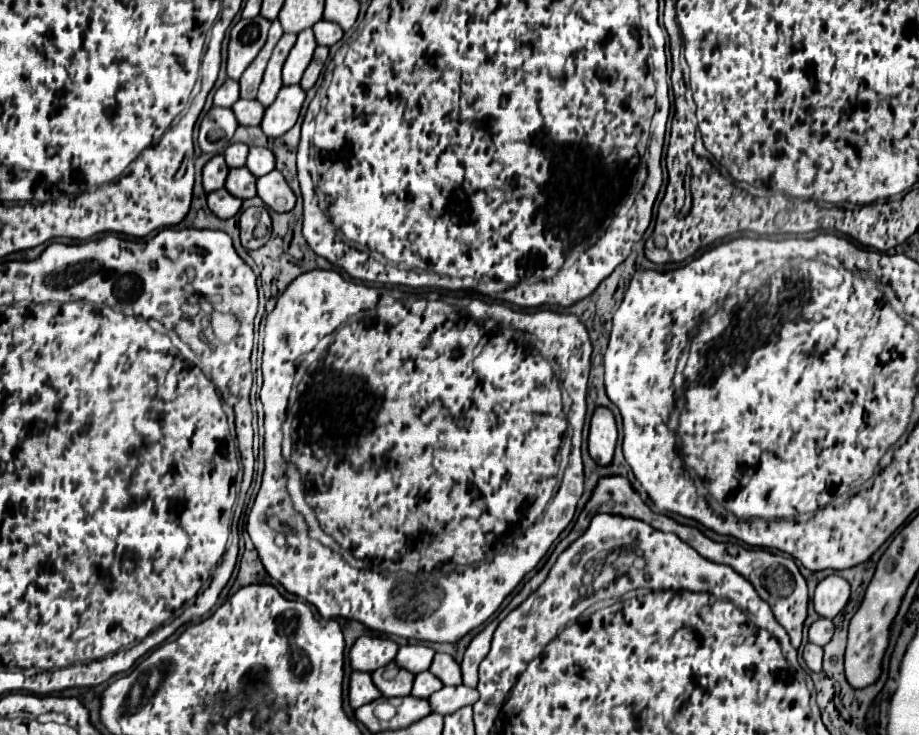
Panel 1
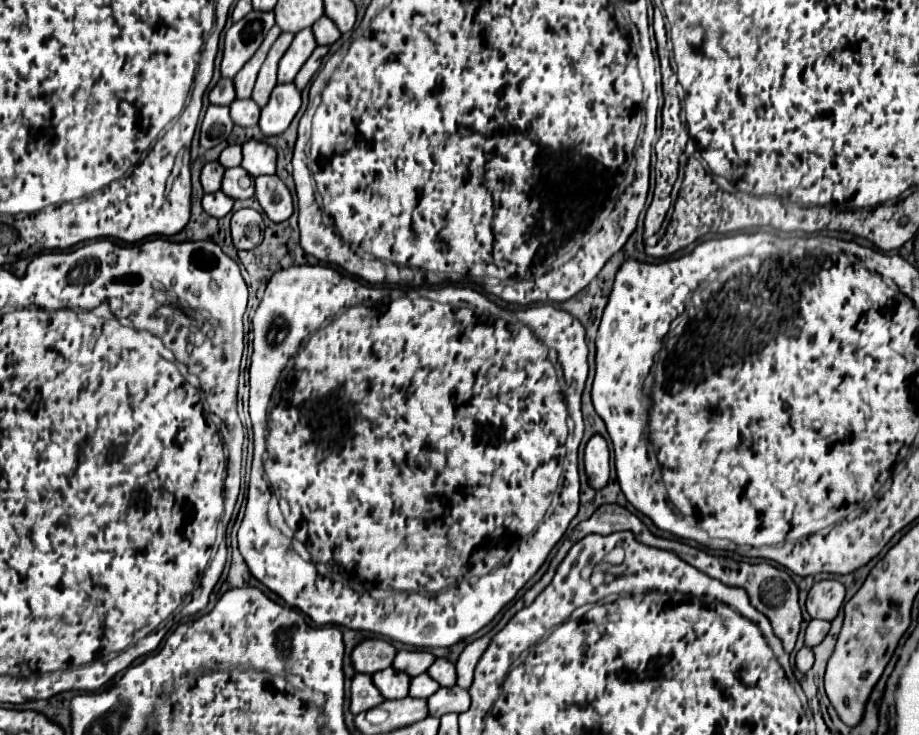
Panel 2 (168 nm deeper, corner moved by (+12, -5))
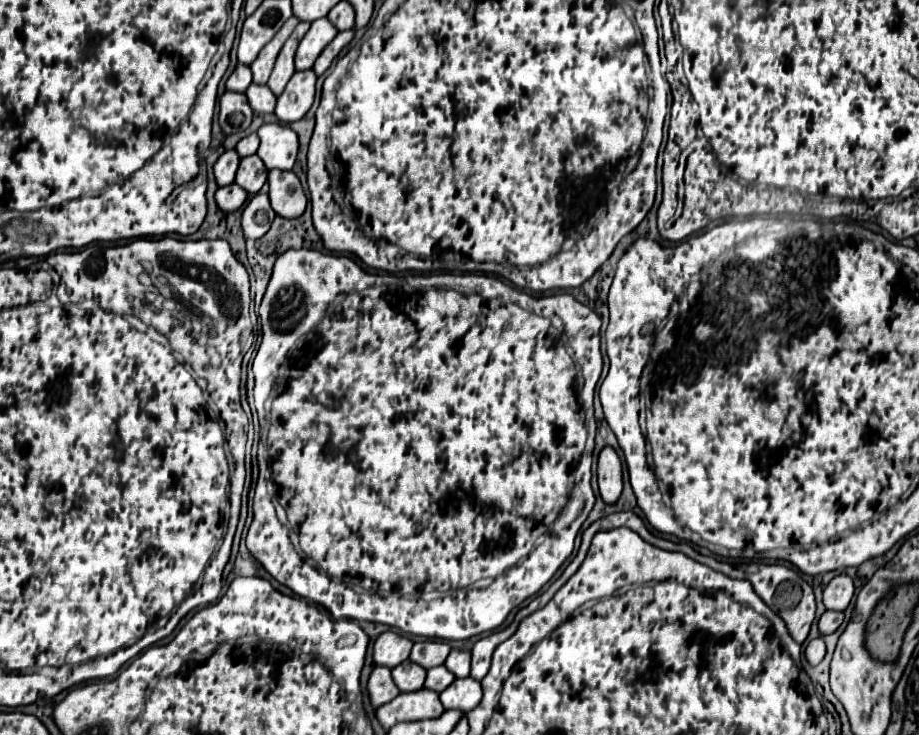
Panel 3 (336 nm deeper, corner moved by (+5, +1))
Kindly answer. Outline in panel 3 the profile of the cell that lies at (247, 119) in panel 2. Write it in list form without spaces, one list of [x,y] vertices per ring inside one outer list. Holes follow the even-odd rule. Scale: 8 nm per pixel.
[[[251,85],[245,91],[245,95],[255,113],[273,113],[277,97],[271,93],[271,89],[267,85]]]

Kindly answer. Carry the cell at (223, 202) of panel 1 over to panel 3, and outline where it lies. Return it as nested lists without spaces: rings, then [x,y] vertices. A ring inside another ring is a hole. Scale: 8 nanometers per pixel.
[[[231,183],[227,187],[219,187],[217,193],[215,193],[215,201],[217,201],[221,211],[237,211],[237,209],[241,209],[245,199],[247,199],[247,193],[235,183]]]

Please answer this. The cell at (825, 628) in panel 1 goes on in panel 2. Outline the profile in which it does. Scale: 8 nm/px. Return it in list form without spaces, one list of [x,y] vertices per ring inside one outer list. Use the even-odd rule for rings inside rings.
[[[812,619],[808,623],[808,627],[806,627],[806,645],[814,647],[814,645],[822,643],[824,637],[828,635],[828,631],[830,631],[830,623],[828,621],[816,621],[816,619]]]

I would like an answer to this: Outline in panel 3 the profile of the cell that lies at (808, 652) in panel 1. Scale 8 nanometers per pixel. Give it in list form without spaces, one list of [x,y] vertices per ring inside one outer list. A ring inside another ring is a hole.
[[[821,637],[809,641],[809,645],[805,647],[805,659],[809,661],[809,665],[819,665],[825,657],[825,643]]]

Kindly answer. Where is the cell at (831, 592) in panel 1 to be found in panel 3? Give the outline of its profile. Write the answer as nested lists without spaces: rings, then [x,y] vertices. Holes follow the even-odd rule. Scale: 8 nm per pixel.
[[[845,573],[833,577],[823,589],[823,605],[829,611],[845,611],[853,597],[853,579]]]

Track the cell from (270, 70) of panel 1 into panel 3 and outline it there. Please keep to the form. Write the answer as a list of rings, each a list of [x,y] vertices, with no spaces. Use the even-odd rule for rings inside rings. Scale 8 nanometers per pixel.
[[[299,23],[299,25],[295,27],[295,31],[291,33],[291,37],[285,41],[283,49],[279,51],[279,55],[277,55],[273,73],[271,73],[269,81],[267,81],[267,87],[271,87],[275,95],[281,95],[281,93],[283,93],[287,81],[289,81],[291,75],[295,73],[295,67],[293,67],[293,55],[295,55],[295,49],[297,49],[299,41],[301,41],[303,35],[307,33],[307,29],[309,29],[309,23]]]

